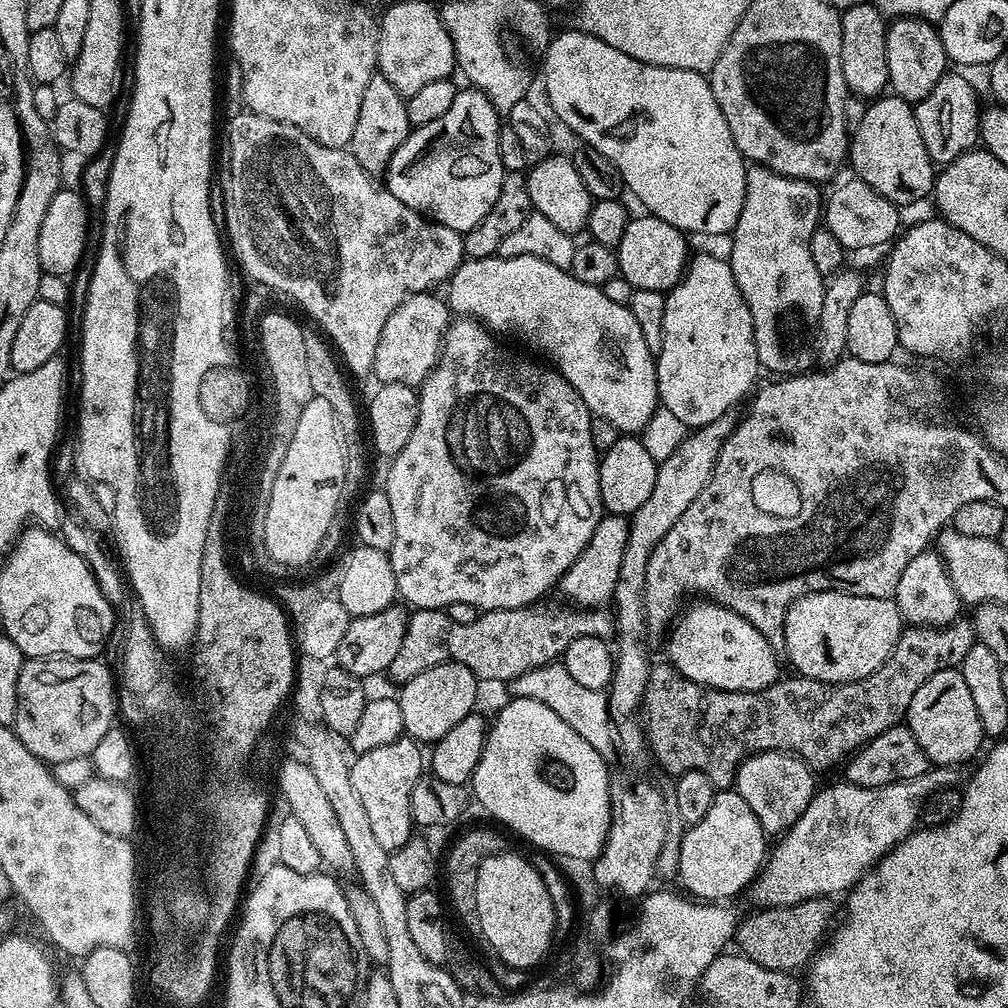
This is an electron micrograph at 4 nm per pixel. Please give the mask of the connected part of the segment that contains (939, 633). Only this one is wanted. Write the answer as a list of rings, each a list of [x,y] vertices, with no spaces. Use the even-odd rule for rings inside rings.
[[[957,618],[952,624],[948,624],[944,628],[925,628],[923,626],[908,626],[901,632],[898,642],[894,646],[894,650],[890,654],[890,658],[886,658],[886,662],[882,666],[878,666],[878,670],[874,670],[874,674],[870,674],[861,680],[854,682],[846,682],[845,684],[827,684],[821,680],[811,680],[799,674],[792,674],[792,677],[781,678],[775,684],[770,685],[766,690],[758,690],[757,692],[727,692],[726,690],[718,690],[717,688],[703,688],[698,682],[694,682],[690,678],[686,678],[683,673],[677,672],[671,666],[663,666],[664,668],[653,667],[648,674],[646,682],[646,690],[644,691],[644,702],[642,705],[642,727],[646,737],[647,747],[656,758],[657,762],[665,768],[666,771],[672,772],[673,777],[682,775],[683,772],[690,770],[698,770],[702,774],[706,774],[706,778],[710,778],[710,782],[714,782],[717,789],[728,790],[736,783],[736,771],[742,761],[748,756],[753,756],[759,752],[790,752],[794,756],[799,756],[801,760],[808,763],[808,767],[813,770],[819,768],[832,768],[839,762],[843,756],[855,753],[863,744],[870,743],[878,734],[882,734],[882,730],[890,730],[894,725],[901,723],[907,717],[908,707],[910,706],[910,698],[914,698],[914,694],[921,686],[926,683],[933,674],[938,674],[938,670],[946,670],[947,668],[959,668],[962,658],[966,658],[966,653],[970,650],[970,646],[978,643],[976,639],[976,631],[972,625],[971,619]]]

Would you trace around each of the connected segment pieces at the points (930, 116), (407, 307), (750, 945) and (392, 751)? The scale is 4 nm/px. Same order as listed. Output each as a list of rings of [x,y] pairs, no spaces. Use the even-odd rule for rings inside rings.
[[[956,70],[949,71],[914,105],[918,131],[922,134],[922,142],[926,142],[926,154],[930,154],[933,165],[943,166],[956,160],[963,152],[971,152],[980,140],[980,113],[982,103],[976,97],[972,84]]]
[[[431,291],[407,296],[396,307],[394,314],[386,318],[382,336],[378,338],[378,350],[374,354],[371,375],[377,376],[380,384],[405,384],[411,388],[424,383],[432,373],[436,359],[440,357],[440,346],[450,323],[450,309],[443,299],[432,296]]]
[[[828,898],[798,902],[792,908],[763,908],[737,925],[736,946],[744,956],[770,970],[789,974],[803,969],[820,951],[834,928],[833,901]]]
[[[401,738],[389,742],[387,746],[378,746],[378,750],[370,750],[366,754],[356,756],[350,764],[350,783],[354,786],[358,798],[362,798],[362,806],[366,810],[374,839],[386,849],[401,848],[414,835],[414,825],[410,814],[410,794],[414,786],[422,778],[426,768],[426,756],[420,753],[421,745],[411,738]]]

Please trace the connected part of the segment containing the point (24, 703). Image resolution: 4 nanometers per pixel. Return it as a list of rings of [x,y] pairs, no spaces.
[[[68,656],[25,659],[16,687],[20,709],[14,731],[22,746],[45,764],[57,766],[91,757],[94,746],[114,726],[117,685],[113,669],[111,672],[102,661],[72,660]]]

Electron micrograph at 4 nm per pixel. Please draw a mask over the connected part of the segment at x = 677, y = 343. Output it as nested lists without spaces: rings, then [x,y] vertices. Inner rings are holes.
[[[696,255],[689,259],[684,277],[665,295],[662,350],[655,353],[655,358],[660,404],[670,410],[670,414],[676,415],[678,422],[685,424],[689,430],[706,426],[714,422],[714,418],[729,415],[732,407],[753,391],[756,375],[762,372],[754,342],[754,326],[727,259]]]

